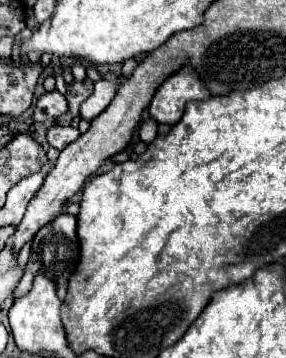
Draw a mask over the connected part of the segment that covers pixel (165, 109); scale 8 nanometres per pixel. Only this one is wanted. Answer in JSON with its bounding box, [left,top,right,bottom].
[148,69,210,125]

